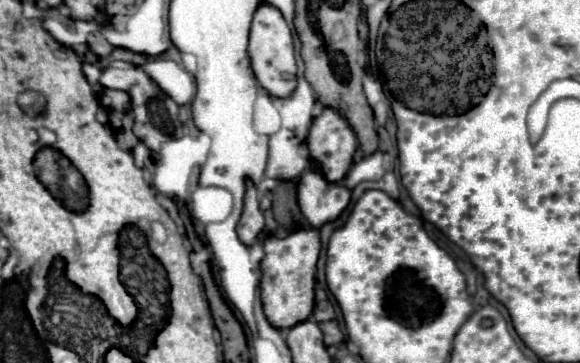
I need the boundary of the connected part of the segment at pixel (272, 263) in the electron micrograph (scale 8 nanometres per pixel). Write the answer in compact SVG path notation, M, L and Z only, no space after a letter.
M304 228L288 234L286 238L268 236L264 242L264 258L260 262L260 292L262 306L268 322L274 328L292 328L312 316L314 310L314 276L316 260L320 254L318 230Z

